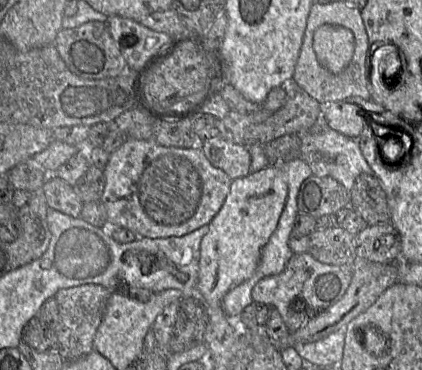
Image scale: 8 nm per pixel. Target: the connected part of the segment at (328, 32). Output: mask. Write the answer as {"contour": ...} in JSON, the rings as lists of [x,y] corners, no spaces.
{"contour":[[[324,24],[314,33],[313,48],[319,63],[331,73],[339,74],[352,60],[355,37],[343,26]]]}

